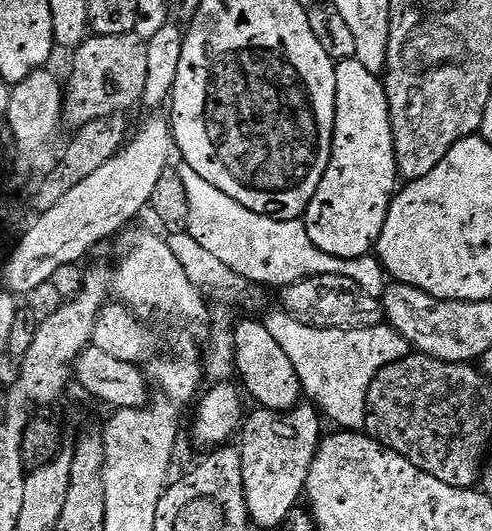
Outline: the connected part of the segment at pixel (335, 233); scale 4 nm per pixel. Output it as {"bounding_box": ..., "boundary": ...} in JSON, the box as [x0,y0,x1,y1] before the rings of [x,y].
{"bounding_box":[304,57,400,258],"boundary":[[[355,57],[341,59],[335,65],[334,71],[336,72],[336,116],[334,117],[334,143],[330,153],[330,163],[324,172],[324,180],[320,180],[320,188],[316,192],[316,196],[312,196],[310,206],[304,215],[304,221],[308,228],[308,236],[312,236],[312,242],[316,244],[316,248],[320,248],[320,252],[328,252],[328,256],[340,256],[341,258],[365,258],[378,245],[378,238],[386,223],[386,213],[390,211],[390,200],[400,186],[398,160],[394,147],[394,128],[390,123],[390,105],[386,87],[379,75],[368,72],[368,68],[364,68],[364,64],[360,64]]]}

